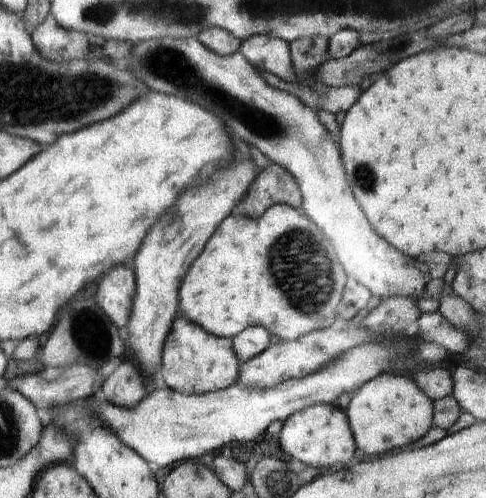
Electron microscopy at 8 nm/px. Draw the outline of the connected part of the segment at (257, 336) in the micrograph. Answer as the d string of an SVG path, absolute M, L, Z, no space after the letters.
M260 325L245 328L232 339L236 358L243 363L258 356L271 345L270 336L268 330Z

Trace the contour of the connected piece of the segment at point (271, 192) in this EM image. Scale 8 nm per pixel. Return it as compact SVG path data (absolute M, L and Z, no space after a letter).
M264 162L250 194L242 204L238 204L238 212L242 216L258 218L264 214L266 208L273 204L284 203L292 208L300 209L302 196L294 177L278 163Z

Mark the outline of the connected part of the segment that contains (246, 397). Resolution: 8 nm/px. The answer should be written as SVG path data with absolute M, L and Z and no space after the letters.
M392 340L388 342L364 342L354 346L350 352L338 356L332 364L326 364L324 368L320 368L318 372L304 376L304 378L296 378L281 382L274 388L260 390L260 388L246 388L244 384L236 381L235 384L219 391L204 393L204 394L182 394L170 388L160 388L156 390L154 387L150 389L149 393L142 398L142 402L134 408L122 408L121 406L114 406L110 404L100 394L85 400L88 404L88 410L92 414L96 414L106 428L112 428L112 432L126 444L130 446L134 452L138 452L142 458L145 458L151 465L166 468L166 466L173 466L180 461L185 460L206 460L204 454L218 450L220 446L228 444L228 442L252 442L260 436L264 436L266 428L274 422L284 422L288 420L292 414L302 412L314 404L335 404L338 398L345 393L356 392L360 386L370 382L372 378L381 374L403 374L399 373L402 368L398 368L402 360L402 352L406 352L406 344L398 342L392 344Z

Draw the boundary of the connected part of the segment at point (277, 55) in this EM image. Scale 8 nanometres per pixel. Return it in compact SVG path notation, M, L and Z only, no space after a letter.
M252 35L241 41L239 51L257 69L276 74L284 82L297 82L289 43L285 40L268 35Z

